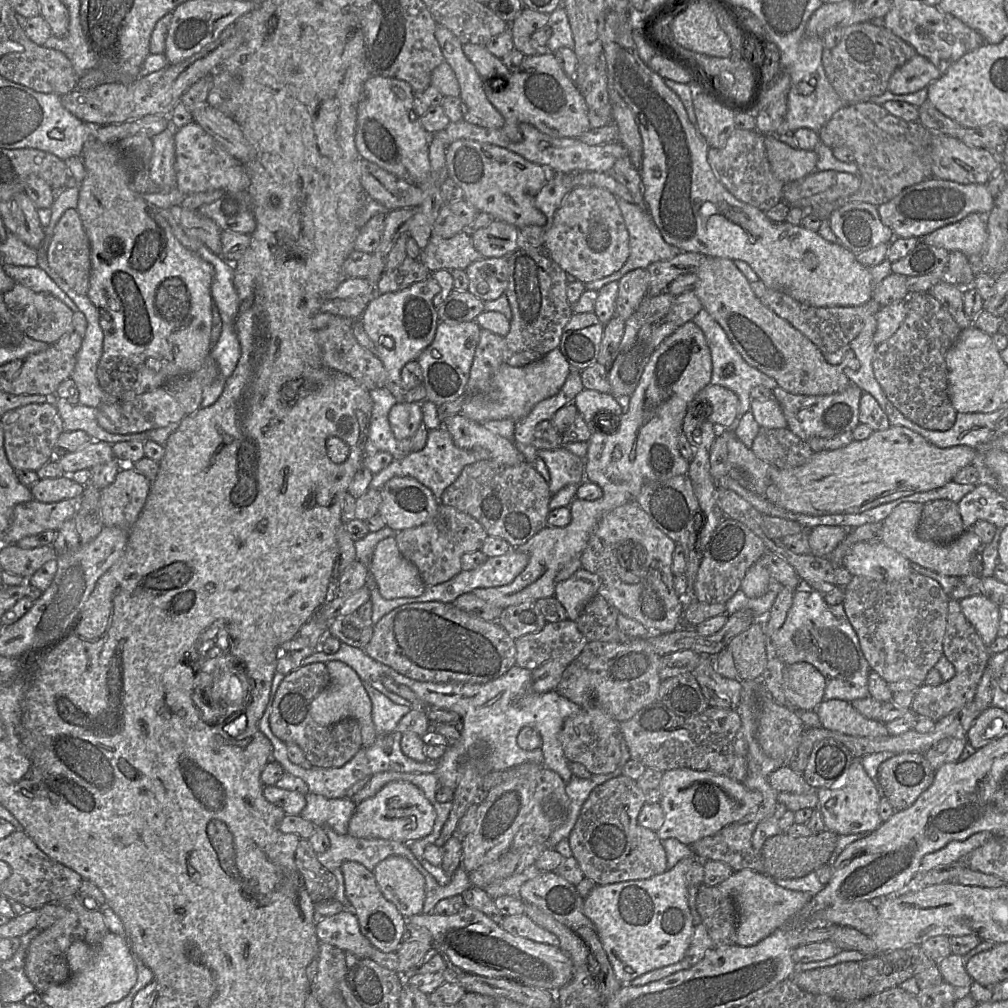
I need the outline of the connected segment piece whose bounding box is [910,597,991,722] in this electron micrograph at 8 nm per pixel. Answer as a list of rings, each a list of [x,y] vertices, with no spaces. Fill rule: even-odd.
[[[950,597],[943,639],[943,655],[955,668],[955,675],[938,686],[922,684],[914,692],[910,711],[917,717],[927,717],[935,722],[947,716],[953,710],[974,701],[981,677],[988,666],[991,653],[973,626],[964,617],[959,601]]]

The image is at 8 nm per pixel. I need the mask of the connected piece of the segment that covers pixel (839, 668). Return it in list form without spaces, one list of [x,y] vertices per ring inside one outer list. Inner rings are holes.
[[[802,580],[794,590],[792,604],[783,625],[768,639],[769,657],[775,654],[786,665],[798,662],[813,665],[825,678],[823,700],[838,699],[852,702],[869,697],[868,675],[871,668],[842,603],[827,604],[821,593],[813,590]],[[799,639],[802,639],[805,645]],[[796,643],[799,649],[796,648]]]

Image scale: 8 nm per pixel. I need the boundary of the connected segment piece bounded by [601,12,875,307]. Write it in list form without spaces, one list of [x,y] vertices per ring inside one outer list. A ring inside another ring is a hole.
[[[609,12],[601,34],[601,43],[606,62],[607,87],[613,86],[629,106],[641,134],[643,158],[639,172],[645,207],[668,244],[683,252],[742,260],[768,288],[785,293],[810,306],[859,306],[872,298],[875,286],[869,268],[858,262],[857,254],[841,244],[825,240],[817,232],[801,225],[774,222],[764,211],[738,200],[726,189],[708,161],[710,146],[689,120],[679,96],[665,84],[664,78],[640,58],[633,40],[630,18]]]

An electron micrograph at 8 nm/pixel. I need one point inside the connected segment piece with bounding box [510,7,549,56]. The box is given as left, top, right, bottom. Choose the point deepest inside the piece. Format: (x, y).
(528, 21)

